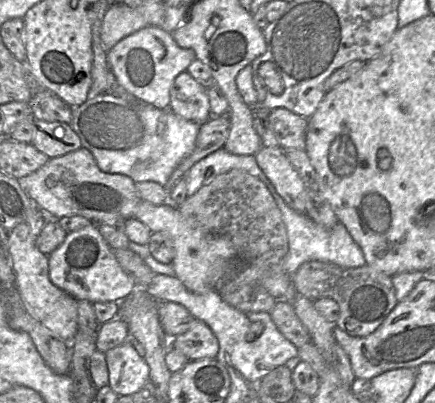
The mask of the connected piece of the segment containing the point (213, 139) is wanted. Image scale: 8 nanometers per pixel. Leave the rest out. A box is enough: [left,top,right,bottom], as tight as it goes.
[164,116,230,197]

